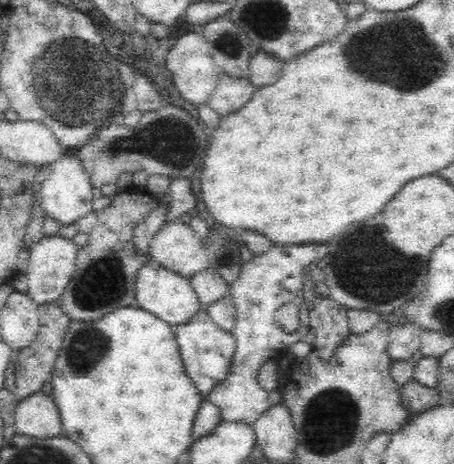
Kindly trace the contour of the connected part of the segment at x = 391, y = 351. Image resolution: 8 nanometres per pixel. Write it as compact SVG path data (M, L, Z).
M409 322L396 330L390 330L387 340L387 353L394 362L408 361L409 358L421 347L422 328Z

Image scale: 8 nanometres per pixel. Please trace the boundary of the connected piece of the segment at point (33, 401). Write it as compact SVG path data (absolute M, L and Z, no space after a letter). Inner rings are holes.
M38 392L18 405L15 417L17 434L22 436L34 440L64 436L61 418L52 398L43 393Z

